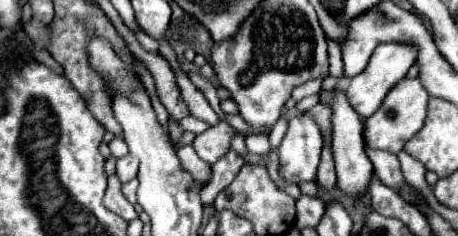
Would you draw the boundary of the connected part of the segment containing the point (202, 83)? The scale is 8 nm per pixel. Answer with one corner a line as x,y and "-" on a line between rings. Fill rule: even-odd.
190,71
188,73
188,77
190,77
190,81
204,93
204,97
208,99
208,103
214,107
214,111
218,113
220,121
224,121
224,113
220,111
220,99
218,99
218,95
216,95
216,87
206,79
206,77
202,77
200,73
194,73
194,71

